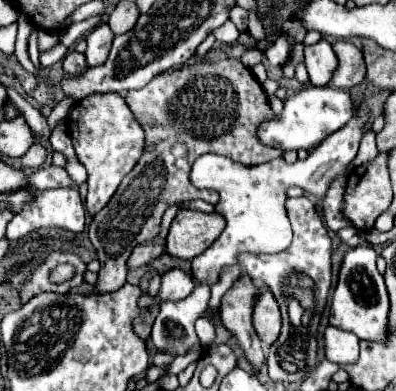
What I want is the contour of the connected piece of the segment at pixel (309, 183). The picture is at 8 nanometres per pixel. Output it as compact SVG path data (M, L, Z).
M360 111L352 121L348 121L338 133L326 137L306 159L298 159L294 165L288 165L284 157L276 157L262 165L242 165L230 161L222 155L202 155L196 159L190 171L190 181L198 189L212 189L220 195L214 209L226 219L226 227L222 235L210 245L202 255L194 257L192 275L198 283L212 287L220 279L220 271L232 265L240 265L238 257L242 253L278 253L284 251L292 241L292 227L286 211L286 191L292 186L300 187L306 193L318 197L318 205L322 207L326 191L334 179L346 175L350 161L358 153L358 143L362 137L362 127L368 119L366 111Z

